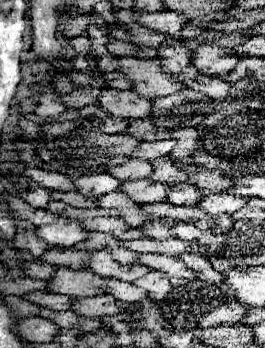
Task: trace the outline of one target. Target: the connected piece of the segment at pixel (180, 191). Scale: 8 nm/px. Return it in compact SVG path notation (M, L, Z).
M185 182L185 184L177 184L177 186L173 186L173 188L169 190L167 202L171 202L171 204L191 204L191 206L195 206L195 204L201 202L201 198L203 198L201 190L195 188L193 184Z

